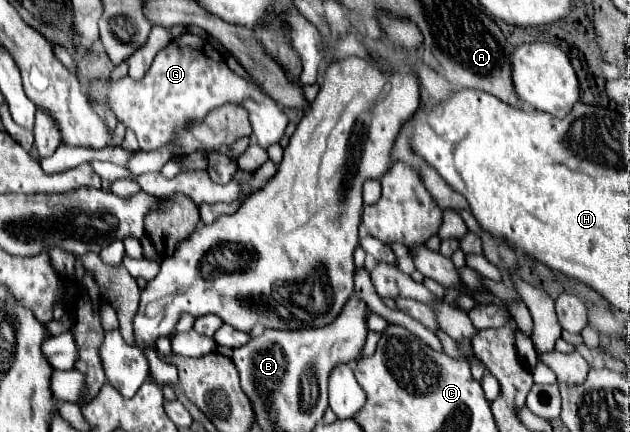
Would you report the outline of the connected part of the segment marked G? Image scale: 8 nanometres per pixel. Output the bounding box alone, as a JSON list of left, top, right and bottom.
[90,33,288,151]

